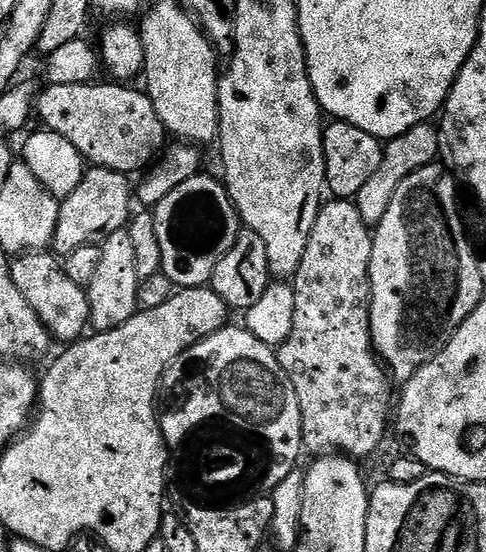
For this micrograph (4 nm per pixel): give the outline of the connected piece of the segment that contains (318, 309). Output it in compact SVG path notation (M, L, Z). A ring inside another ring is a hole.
M350 198L327 199L316 214L312 234L308 234L306 251L310 254L300 258L292 277L296 294L292 334L288 334L286 341L276 349L276 355L280 366L291 378L302 407L302 447L307 453L341 454L351 458L370 456L386 436L386 419L392 416L392 380L370 343L370 259L373 245L371 225L360 218L357 203ZM314 252L350 252L350 256L314 256Z

